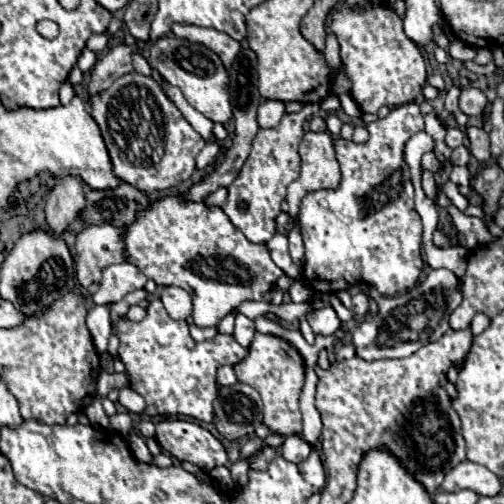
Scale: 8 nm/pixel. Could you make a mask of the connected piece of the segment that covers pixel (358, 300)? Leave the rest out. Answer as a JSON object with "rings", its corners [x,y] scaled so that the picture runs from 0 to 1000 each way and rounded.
{"rings":[[[722,583],[698,587],[698,611],[694,611],[694,619],[702,627],[722,627],[730,619],[730,591]]]}

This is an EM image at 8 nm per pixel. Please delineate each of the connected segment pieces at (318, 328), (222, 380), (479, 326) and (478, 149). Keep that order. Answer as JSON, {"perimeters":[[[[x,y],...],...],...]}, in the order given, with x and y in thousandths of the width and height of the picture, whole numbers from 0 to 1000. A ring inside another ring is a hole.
{"perimeters":[[[[639,611],[639,615],[611,619],[607,631],[611,631],[611,643],[615,643],[623,663],[655,667],[675,651],[675,631],[667,627],[667,619],[659,611]]],[[[440,726],[440,730],[433,734],[433,762],[437,762],[437,766],[460,766],[460,762],[468,762],[468,758],[472,758],[472,750],[468,750],[460,726]]],[[[944,623],[940,635],[937,635],[937,643],[933,643],[933,659],[937,659],[937,667],[948,667],[952,659],[960,659],[960,651],[968,651],[968,643],[972,643],[972,631],[968,631],[968,627],[960,627],[960,623]]],[[[929,250],[925,266],[929,266],[929,278],[933,278],[937,310],[944,310],[952,321],[972,317],[976,313],[976,306],[972,306],[972,266],[956,254],[944,254],[944,250]]]]}

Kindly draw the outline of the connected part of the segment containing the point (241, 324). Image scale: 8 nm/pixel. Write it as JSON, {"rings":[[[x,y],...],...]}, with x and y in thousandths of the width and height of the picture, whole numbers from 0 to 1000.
{"rings":[[[468,623],[468,651],[464,651],[464,671],[480,683],[480,687],[496,687],[500,671],[504,671],[508,655],[504,655],[504,639],[496,631],[488,631],[484,623]]]}

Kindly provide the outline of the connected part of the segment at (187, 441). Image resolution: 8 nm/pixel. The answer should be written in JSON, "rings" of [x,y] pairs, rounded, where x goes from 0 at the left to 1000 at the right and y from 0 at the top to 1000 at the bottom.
{"rings":[[[321,833],[310,841],[310,873],[353,913],[389,921],[401,937],[448,921],[448,893],[413,853],[373,833]]]}

